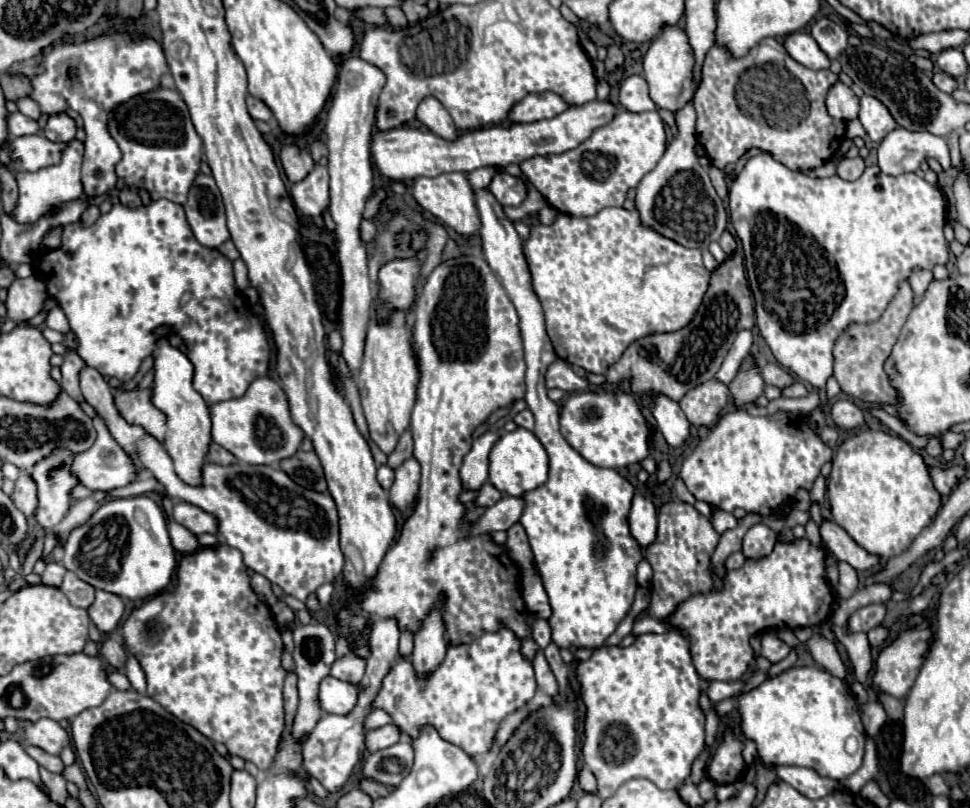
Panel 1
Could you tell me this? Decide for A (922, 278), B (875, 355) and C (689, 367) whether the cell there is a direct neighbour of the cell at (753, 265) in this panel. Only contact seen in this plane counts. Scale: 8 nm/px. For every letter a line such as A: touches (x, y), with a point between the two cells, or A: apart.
A: touches (921, 267)
B: touches (862, 323)
C: touches (750, 290)

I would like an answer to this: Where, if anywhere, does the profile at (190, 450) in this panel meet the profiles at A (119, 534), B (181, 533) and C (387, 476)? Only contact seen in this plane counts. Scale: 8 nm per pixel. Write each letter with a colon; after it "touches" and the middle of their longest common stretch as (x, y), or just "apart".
A: apart
B: apart
C: apart

